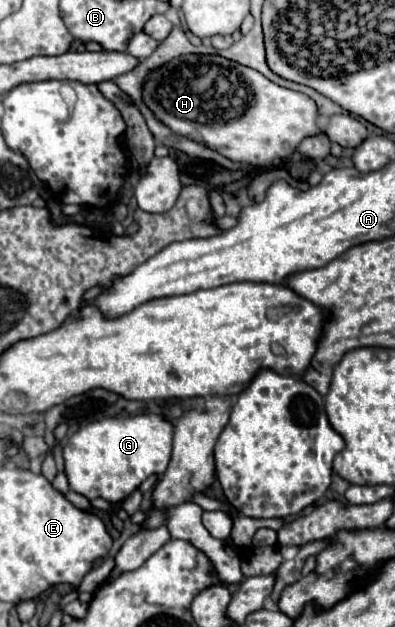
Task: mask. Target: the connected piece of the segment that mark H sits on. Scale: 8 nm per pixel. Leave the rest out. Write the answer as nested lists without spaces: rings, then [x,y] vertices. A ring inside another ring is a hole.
[[[219,55],[175,57],[173,61],[149,73],[143,89],[143,99],[149,105],[149,109],[157,115],[157,119],[161,119],[173,133],[203,143],[205,147],[221,153],[231,161],[263,169],[269,169],[269,165],[285,161],[307,135],[319,135],[321,131],[321,127],[317,125],[319,109],[311,97],[279,87],[267,77],[263,77],[259,71],[223,59]]]

